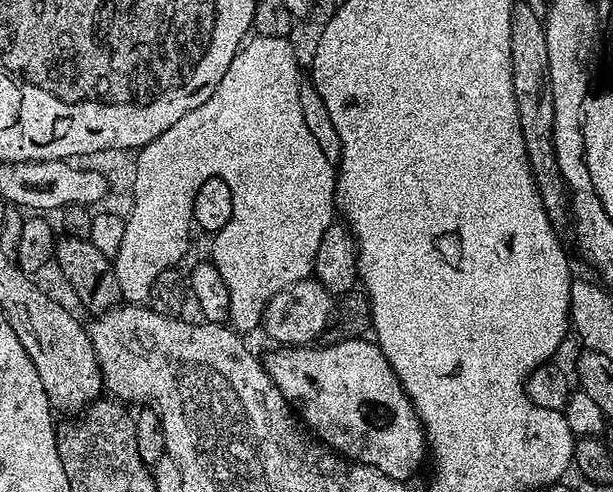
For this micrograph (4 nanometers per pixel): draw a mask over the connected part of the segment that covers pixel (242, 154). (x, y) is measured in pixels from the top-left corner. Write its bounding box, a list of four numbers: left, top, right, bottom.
[112,34,336,331]

